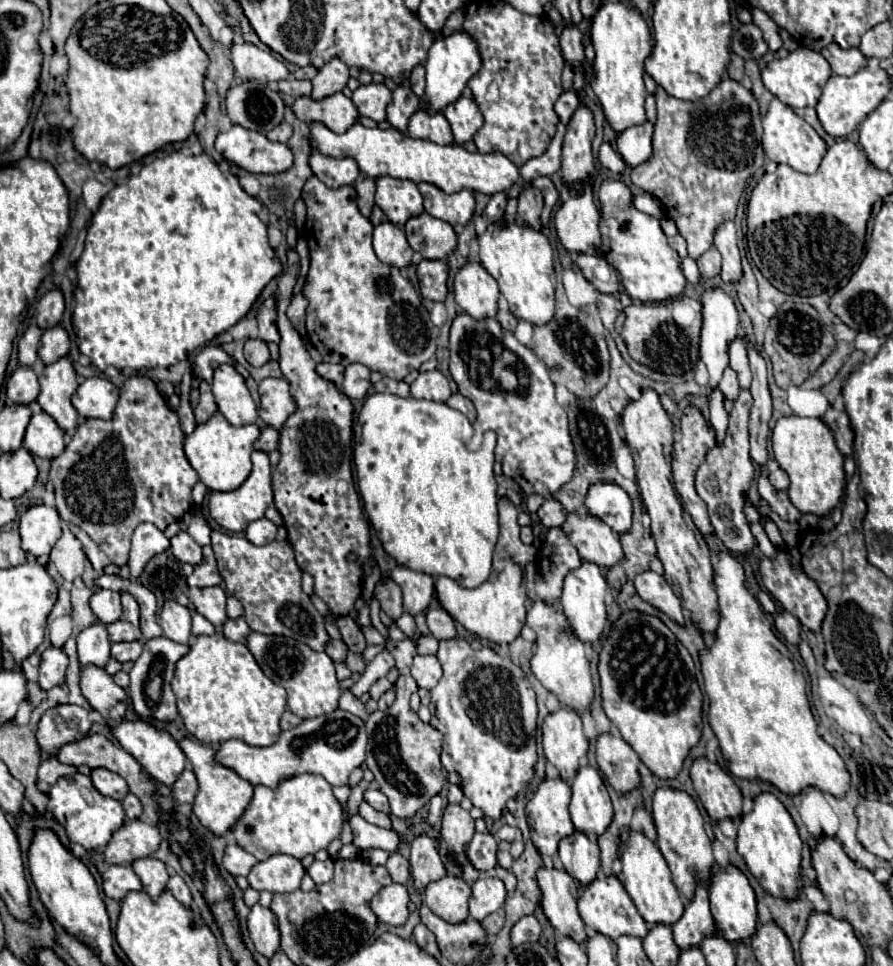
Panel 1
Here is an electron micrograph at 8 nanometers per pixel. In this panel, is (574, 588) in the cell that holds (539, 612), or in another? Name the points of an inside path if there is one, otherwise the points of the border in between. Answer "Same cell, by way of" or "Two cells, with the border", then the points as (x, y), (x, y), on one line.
Two cells, with the border (559, 605), (560, 608), (562, 608), (564, 616), (567, 618), (568, 624), (571, 626), (572, 632), (582, 642), (584, 642), (584, 644), (588, 646)

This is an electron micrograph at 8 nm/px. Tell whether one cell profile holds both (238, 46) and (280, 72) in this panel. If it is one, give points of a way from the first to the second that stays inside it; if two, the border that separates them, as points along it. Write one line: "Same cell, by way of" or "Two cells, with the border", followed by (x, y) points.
Same cell, by way of (259, 56)

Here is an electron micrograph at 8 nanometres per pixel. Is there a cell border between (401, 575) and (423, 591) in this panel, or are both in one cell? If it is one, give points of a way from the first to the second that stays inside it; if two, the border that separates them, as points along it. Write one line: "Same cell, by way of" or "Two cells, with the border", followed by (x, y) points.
Same cell, by way of (417, 582)

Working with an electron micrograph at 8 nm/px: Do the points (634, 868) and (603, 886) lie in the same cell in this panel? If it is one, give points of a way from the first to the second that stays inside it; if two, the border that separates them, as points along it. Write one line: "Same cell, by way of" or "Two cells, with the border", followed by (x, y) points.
Two cells, with the border (624, 882), (625, 889), (631, 896), (633, 903), (635, 903), (635, 907), (639, 910), (640, 916), (652, 926)

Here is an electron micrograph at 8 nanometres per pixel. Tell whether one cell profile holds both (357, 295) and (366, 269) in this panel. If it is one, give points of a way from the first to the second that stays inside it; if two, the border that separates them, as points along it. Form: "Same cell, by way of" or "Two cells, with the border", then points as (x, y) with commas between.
Same cell, by way of (369, 284)

